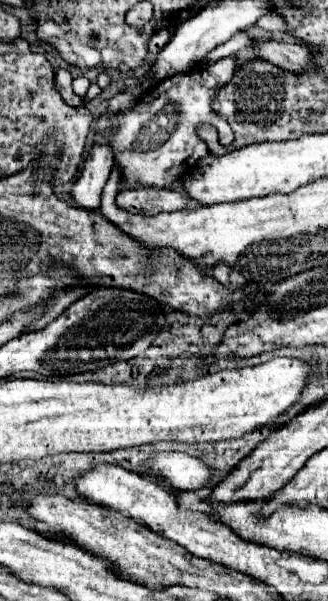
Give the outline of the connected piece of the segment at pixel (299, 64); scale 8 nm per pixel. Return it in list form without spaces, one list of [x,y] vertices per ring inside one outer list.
[[[253,38],[251,46],[253,46],[255,56],[269,60],[271,64],[281,66],[289,72],[303,72],[305,66],[311,62],[311,56],[301,44],[287,44],[287,42],[273,40],[273,38],[267,38],[267,40]]]

